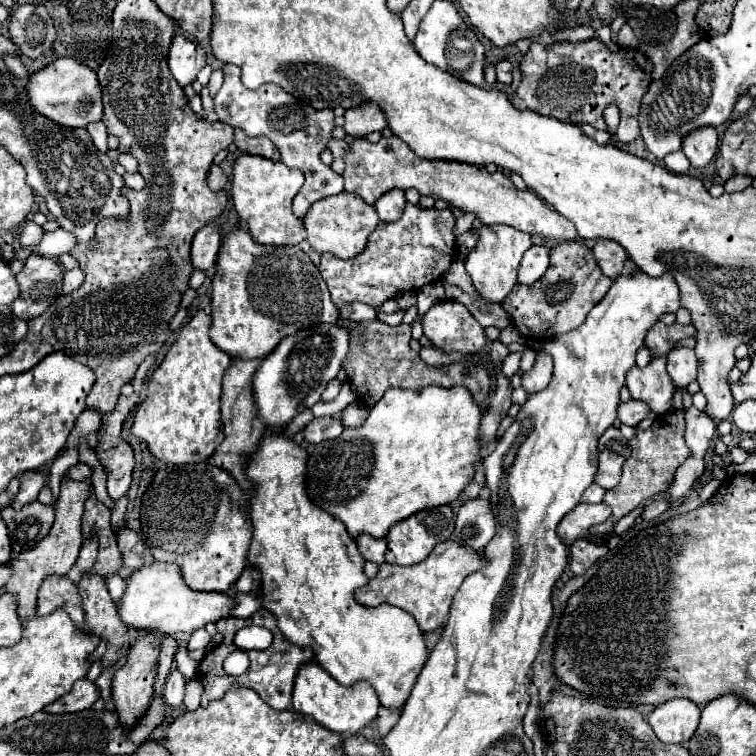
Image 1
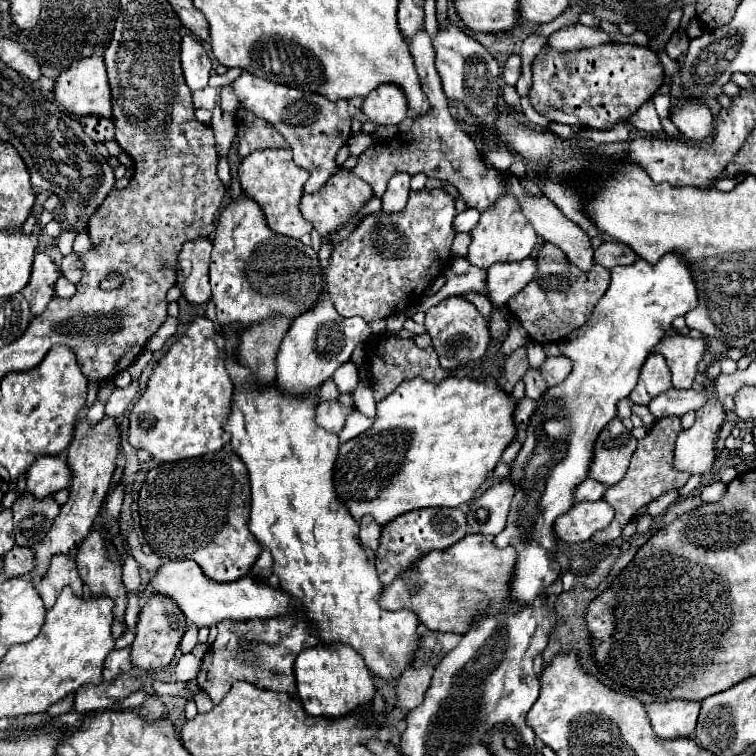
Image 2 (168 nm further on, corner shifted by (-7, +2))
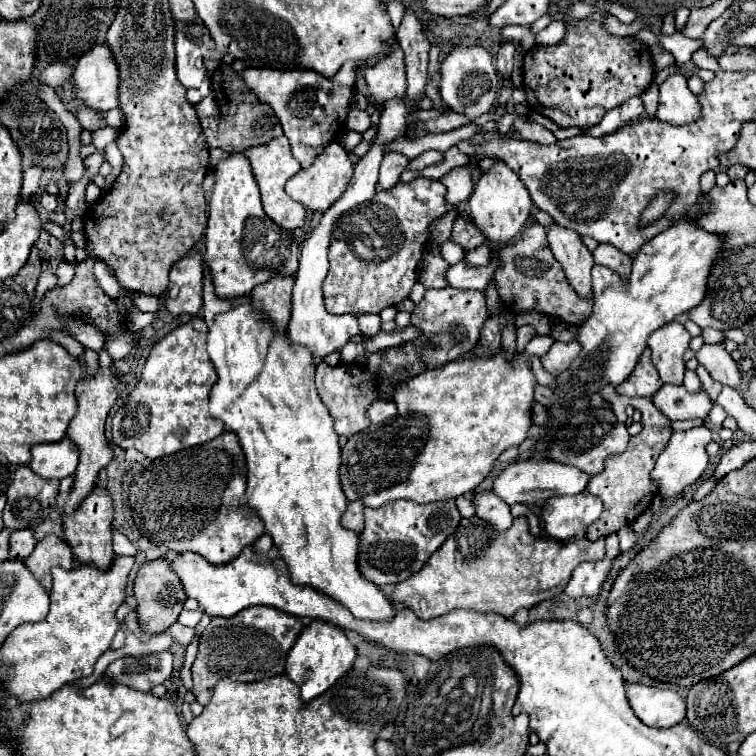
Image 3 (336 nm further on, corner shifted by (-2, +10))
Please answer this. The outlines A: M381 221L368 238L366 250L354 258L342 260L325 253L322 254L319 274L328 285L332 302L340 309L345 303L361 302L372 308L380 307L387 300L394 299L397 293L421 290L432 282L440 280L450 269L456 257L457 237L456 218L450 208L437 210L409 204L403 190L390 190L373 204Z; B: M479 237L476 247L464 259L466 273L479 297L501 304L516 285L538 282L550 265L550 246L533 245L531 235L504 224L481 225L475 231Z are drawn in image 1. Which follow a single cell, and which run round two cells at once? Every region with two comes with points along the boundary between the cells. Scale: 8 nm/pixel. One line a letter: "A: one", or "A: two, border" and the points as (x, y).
A: two, border (406, 202), (397, 220), (381, 221)
B: two, border (533, 245), (522, 255), (519, 262), (517, 268), (518, 284)

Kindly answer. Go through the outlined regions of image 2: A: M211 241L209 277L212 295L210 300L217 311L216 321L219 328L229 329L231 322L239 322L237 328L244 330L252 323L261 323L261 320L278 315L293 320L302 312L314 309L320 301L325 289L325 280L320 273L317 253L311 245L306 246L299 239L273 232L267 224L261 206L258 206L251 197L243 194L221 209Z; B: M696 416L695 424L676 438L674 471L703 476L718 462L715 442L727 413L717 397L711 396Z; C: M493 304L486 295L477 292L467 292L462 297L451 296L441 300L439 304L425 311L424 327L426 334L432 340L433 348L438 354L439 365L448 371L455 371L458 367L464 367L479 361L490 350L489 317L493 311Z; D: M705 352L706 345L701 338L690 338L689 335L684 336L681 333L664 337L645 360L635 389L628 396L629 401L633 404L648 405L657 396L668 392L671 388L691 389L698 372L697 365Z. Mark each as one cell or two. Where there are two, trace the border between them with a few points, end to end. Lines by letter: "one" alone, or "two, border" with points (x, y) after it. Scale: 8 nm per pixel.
A: one
B: one
C: two, border (462, 297), (470, 301), (487, 321)
D: two, border (654, 351), (657, 351), (666, 361), (673, 387)

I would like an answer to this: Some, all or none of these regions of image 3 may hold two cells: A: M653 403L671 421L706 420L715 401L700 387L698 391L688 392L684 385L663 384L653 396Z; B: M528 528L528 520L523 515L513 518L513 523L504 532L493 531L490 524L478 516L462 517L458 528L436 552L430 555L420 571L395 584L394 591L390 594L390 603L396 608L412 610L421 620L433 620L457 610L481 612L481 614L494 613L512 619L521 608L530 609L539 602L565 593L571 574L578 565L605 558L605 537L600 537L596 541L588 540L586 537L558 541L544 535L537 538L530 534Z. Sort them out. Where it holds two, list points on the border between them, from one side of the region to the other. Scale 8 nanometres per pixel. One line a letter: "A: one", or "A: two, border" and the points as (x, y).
A: one
B: one

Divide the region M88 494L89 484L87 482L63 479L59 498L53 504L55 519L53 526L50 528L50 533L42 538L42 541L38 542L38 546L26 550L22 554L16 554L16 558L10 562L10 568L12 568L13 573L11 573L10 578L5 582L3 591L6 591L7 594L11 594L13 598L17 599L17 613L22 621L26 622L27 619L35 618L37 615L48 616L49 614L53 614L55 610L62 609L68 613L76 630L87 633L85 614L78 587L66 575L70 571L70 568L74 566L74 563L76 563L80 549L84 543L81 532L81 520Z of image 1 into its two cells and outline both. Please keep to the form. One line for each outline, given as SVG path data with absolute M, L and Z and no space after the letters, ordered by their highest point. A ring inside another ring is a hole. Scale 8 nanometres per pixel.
M63 479L59 498L53 504L55 519L50 533L38 542L38 546L22 554L16 554L16 558L10 562L13 573L5 582L3 591L17 599L17 613L22 621L26 622L27 619L37 616L38 591L42 587L42 582L46 581L48 576L66 576L76 563L84 543L81 520L88 494L87 482Z
M48 576L38 591L36 612L38 616L48 616L58 609L68 613L76 630L87 633L78 587L67 576Z

